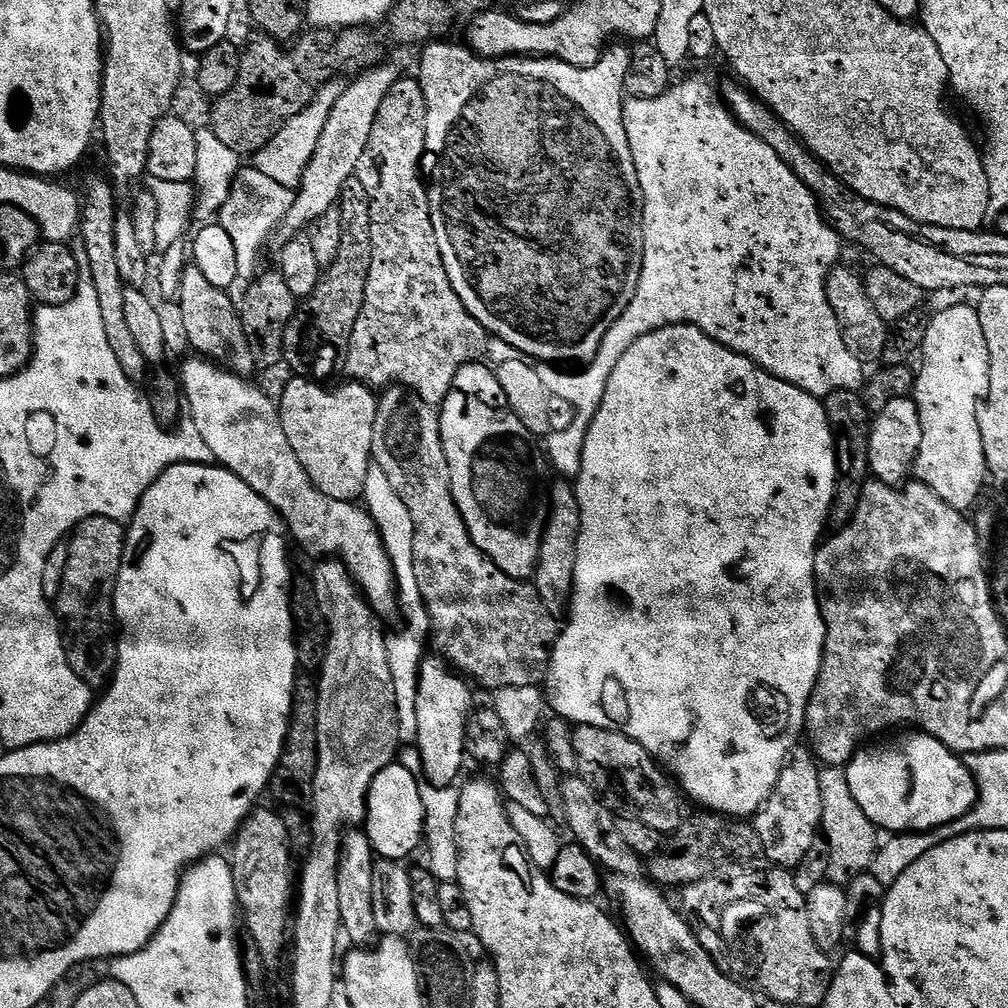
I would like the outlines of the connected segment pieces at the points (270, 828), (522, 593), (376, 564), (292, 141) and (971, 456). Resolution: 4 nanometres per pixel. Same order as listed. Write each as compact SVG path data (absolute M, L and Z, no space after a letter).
M263 806L253 809L236 832L231 848L230 863L234 874L236 903L242 913L243 925L245 922L256 943L253 944L255 951L260 953L265 965L272 966L279 962L283 952L285 955L290 940L290 909L294 904L294 876L292 880L291 868L294 853L288 844L283 815L279 811L266 810Z
M393 386L383 389L376 401L372 429L373 461L382 466L386 478L390 478L394 490L410 510L410 518L414 518L414 578L418 578L418 590L422 590L428 617L432 619L435 651L461 676L489 690L543 685L548 678L552 648L562 631L561 621L542 606L535 583L510 578L510 574L498 570L492 559L474 546L466 530L466 522L452 497L450 466L442 446L439 411L422 402L422 398L408 388Z
M192 359L196 360L186 361L184 369L179 370L178 377L183 389L183 399L186 401L187 415L192 415L191 427L196 428L198 434L202 434L202 442L210 446L212 460L219 467L229 468L234 475L242 478L242 482L246 482L246 486L250 486L250 490L266 498L266 502L270 502L270 506L284 521L290 536L292 532L291 539L293 541L296 539L310 555L316 556L315 558L341 560L356 579L356 583L360 585L364 599L376 611L377 616L395 617L398 612L398 593L394 570L384 549L384 540L371 514L359 503L326 498L322 490L314 487L310 482L310 474L302 470L302 462L298 462L298 454L294 454L294 449L286 438L286 430L282 430L280 409L273 397L271 400L258 385L251 384L253 382L251 379L235 376L210 360Z
M333 82L324 85L320 93L306 106L306 110L299 112L278 134L272 139L261 152L255 153L254 167L262 170L262 174L268 175L273 182L279 182L293 190L299 189L306 166L310 158L314 158L314 150L318 150L318 138L322 138L322 130L326 130L326 118L330 118L330 110L338 102L338 98L345 90L345 85L340 82Z
M952 304L942 309L932 321L929 319L919 360L914 399L922 422L922 446L916 456L914 476L919 483L934 490L946 506L954 506L954 510L968 514L977 507L975 504L980 500L984 479L987 481L990 476L980 429L982 405L987 401L990 390L990 350L986 346L986 334L982 334L979 311L973 305L971 308L968 304Z

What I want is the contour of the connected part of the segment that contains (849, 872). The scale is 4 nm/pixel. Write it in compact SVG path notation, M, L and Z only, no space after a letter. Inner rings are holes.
M820 768L818 787L822 789L822 829L823 839L830 850L830 870L828 880L831 883L846 886L856 876L869 871L878 847L878 829L866 818L862 806L858 806L854 794L850 794L850 782L844 768Z

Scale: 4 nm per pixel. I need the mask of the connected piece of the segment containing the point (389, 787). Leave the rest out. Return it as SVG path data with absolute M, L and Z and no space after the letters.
M394 762L390 766L386 766L386 770L382 770L382 774L378 774L378 778L374 778L374 782L370 786L368 791L368 818L366 821L366 831L368 834L368 840L372 843L373 853L381 860L398 860L401 862L407 861L407 856L415 850L416 847L421 847L424 839L424 807L422 806L422 794L420 793L421 781L416 780L416 776L407 768L406 765L400 764L401 762Z

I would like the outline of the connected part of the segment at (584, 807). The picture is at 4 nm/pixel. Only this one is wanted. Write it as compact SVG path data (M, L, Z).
M569 775L561 783L560 789L564 807L562 820L563 823L568 823L568 828L572 831L571 839L580 844L582 850L586 850L586 854L590 854L593 862L599 864L605 873L639 877L645 871L645 861L634 850L630 850L630 845L623 840L622 830L618 830L613 809L609 808L579 775Z

